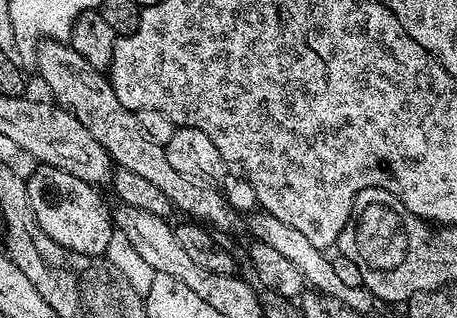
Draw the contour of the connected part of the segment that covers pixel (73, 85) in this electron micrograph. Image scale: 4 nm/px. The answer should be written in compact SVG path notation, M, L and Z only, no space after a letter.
M62 41L38 42L39 61L43 64L43 81L47 89L63 108L68 109L105 147L112 162L125 171L133 171L133 175L141 175L148 183L154 183L165 195L169 195L172 206L183 213L188 213L197 223L206 223L212 230L235 229L241 225L241 217L235 214L235 209L227 205L227 201L218 193L214 184L193 179L193 175L185 175L169 164L169 155L164 146L153 143L145 131L141 131L141 123L137 123L134 113L121 104L121 99L113 91L110 80L100 70L95 69L69 43Z

